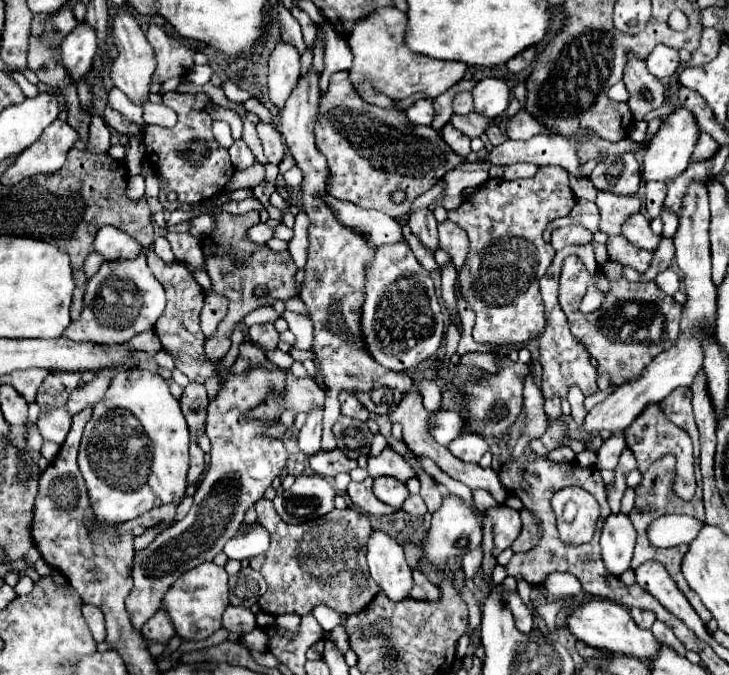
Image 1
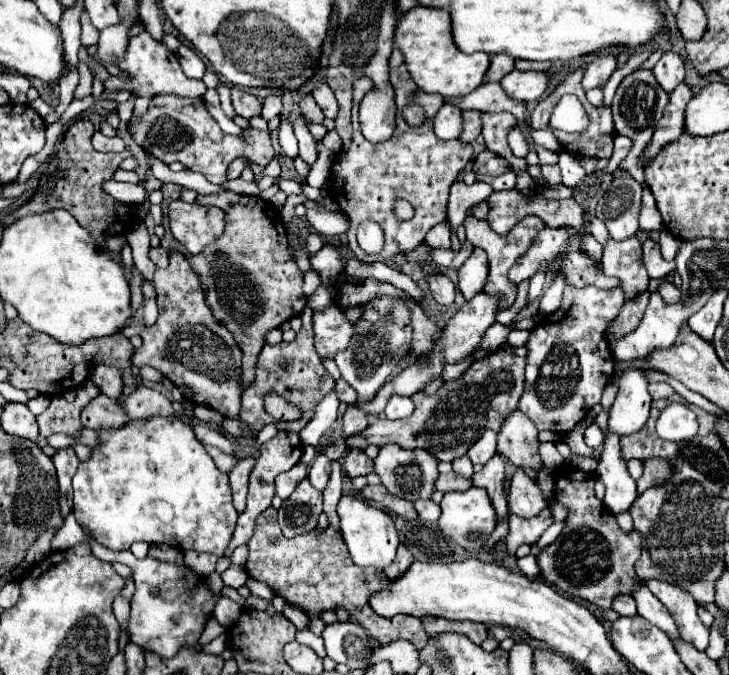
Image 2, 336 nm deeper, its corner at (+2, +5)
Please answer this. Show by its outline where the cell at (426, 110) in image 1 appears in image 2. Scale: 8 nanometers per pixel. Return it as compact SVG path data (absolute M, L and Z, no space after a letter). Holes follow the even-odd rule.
M445 103L433 121L433 129L439 139L459 139L463 131L461 109L457 105Z

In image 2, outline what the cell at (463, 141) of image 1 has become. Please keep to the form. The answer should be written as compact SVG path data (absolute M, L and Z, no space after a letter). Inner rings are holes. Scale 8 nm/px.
M467 109L467 111L463 113L463 119L465 119L465 129L463 129L463 133L461 133L459 139L471 143L471 141L475 141L475 139L479 137L479 133L481 133L481 113L479 113L479 111L473 111L473 109Z

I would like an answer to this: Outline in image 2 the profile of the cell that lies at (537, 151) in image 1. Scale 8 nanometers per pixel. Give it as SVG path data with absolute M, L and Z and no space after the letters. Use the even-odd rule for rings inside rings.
M405 65L397 67L391 71L391 83L393 89L397 91L397 131L393 137L385 143L369 143L359 129L359 119L357 119L357 109L361 99L369 89L373 89L373 81L367 77L361 77L355 81L353 89L353 145L349 145L347 151L339 153L335 163L333 163L333 183L331 183L331 197L335 203L345 211L349 217L349 249L355 253L355 257L363 263L371 261L385 261L397 253L409 253L413 251L419 243L423 243L425 233L445 221L445 207L447 207L447 197L449 197L449 187L457 179L457 175L465 169L465 165L473 157L473 147L463 141L443 141L433 133L433 117L445 103L441 95L425 95L411 79L409 71ZM409 103L421 103L427 113L427 121L413 129L405 123L401 111ZM397 199L405 199L413 205L415 215L409 221L401 221L395 217L393 207ZM363 221L375 221L381 225L383 235L385 235L385 247L377 255L365 253L359 243L357 243L357 227Z

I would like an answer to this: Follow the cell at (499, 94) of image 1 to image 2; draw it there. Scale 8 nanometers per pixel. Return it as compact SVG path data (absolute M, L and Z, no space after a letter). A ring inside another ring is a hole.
M511 71L501 79L505 93L513 99L535 103L549 87L549 77L543 71Z

